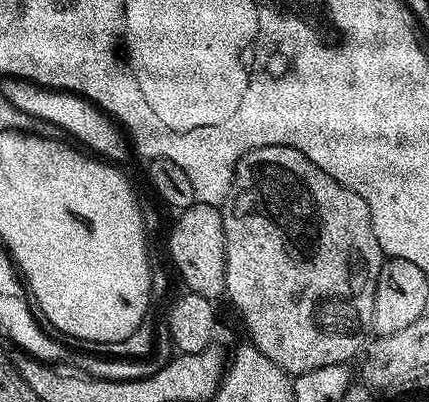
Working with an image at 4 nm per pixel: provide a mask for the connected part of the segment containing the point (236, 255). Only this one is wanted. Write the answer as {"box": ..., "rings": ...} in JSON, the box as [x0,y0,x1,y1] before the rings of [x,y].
{"box":[220,146,383,376],"rings":[[[264,146],[255,148],[250,154],[244,154],[237,162],[233,170],[233,183],[229,195],[225,197],[220,211],[225,237],[225,294],[233,301],[234,308],[241,313],[241,318],[245,321],[250,336],[253,337],[250,338],[252,345],[256,346],[259,352],[263,352],[267,360],[279,364],[279,368],[283,368],[290,376],[311,372],[311,368],[327,368],[327,364],[336,362],[345,364],[350,361],[348,358],[356,359],[366,343],[370,341],[369,334],[371,335],[373,330],[375,288],[383,261],[379,240],[375,240],[375,228],[371,224],[371,212],[363,196],[351,192],[346,186],[327,176],[327,172],[323,172],[323,168],[307,160],[303,152],[290,146]]]}

